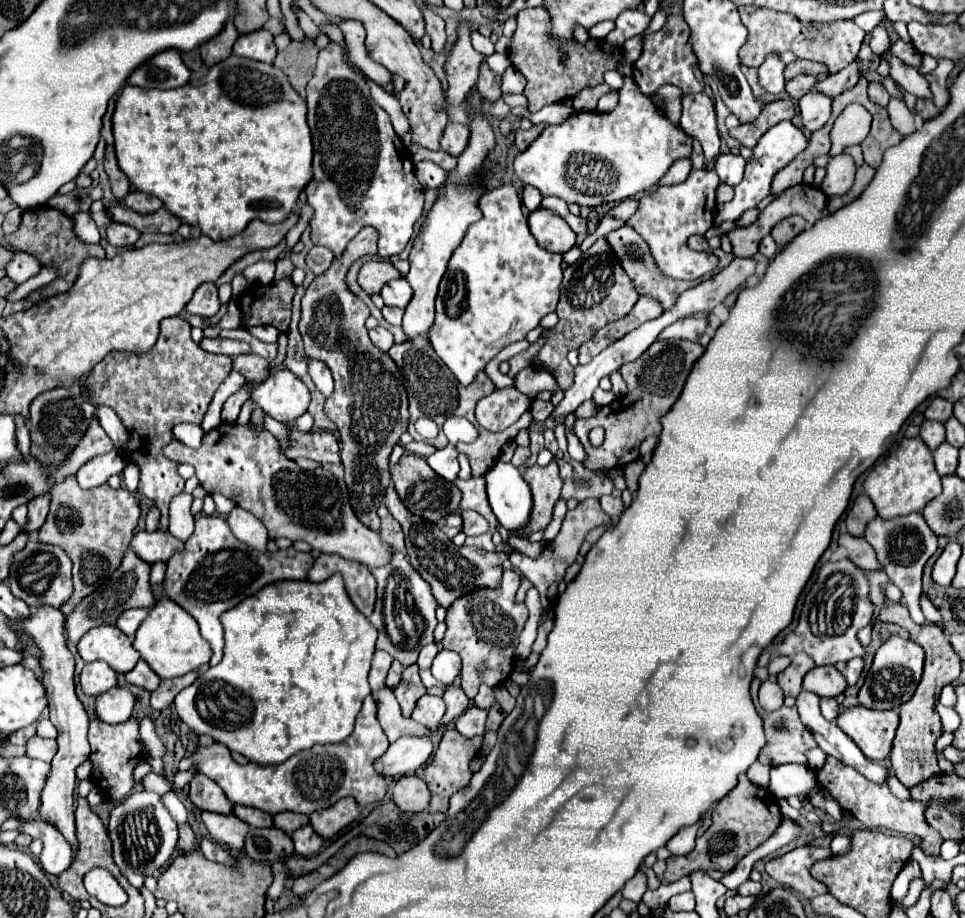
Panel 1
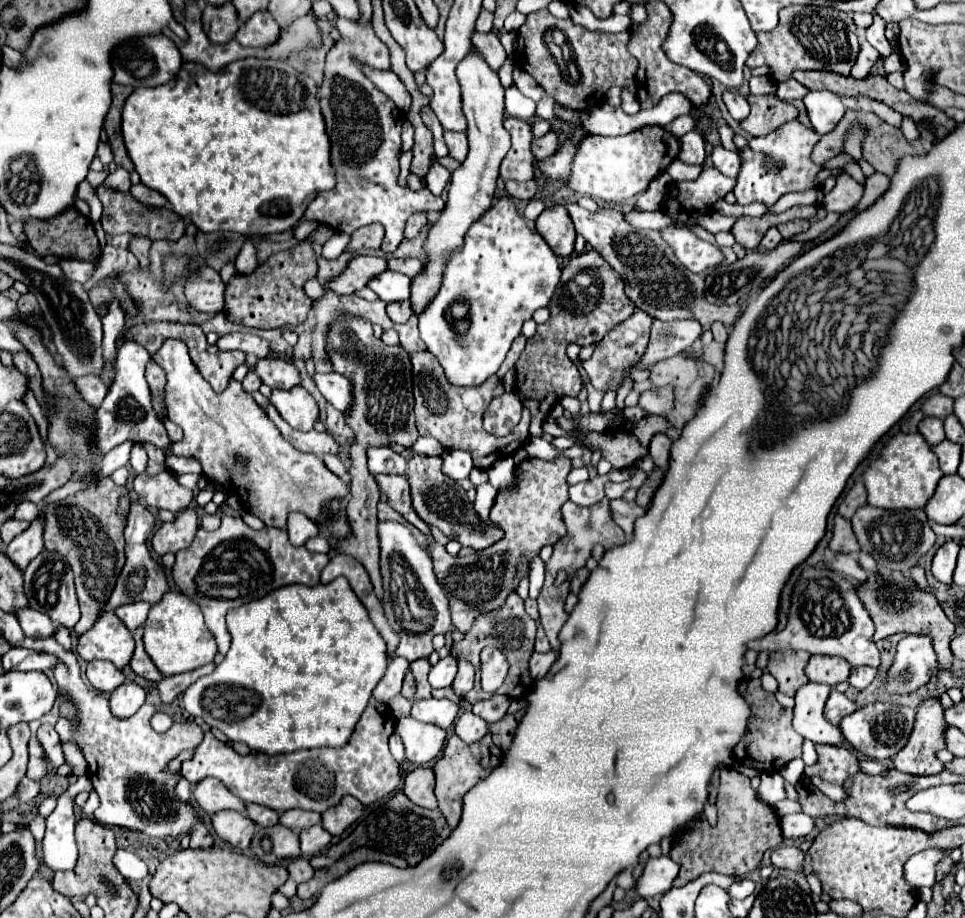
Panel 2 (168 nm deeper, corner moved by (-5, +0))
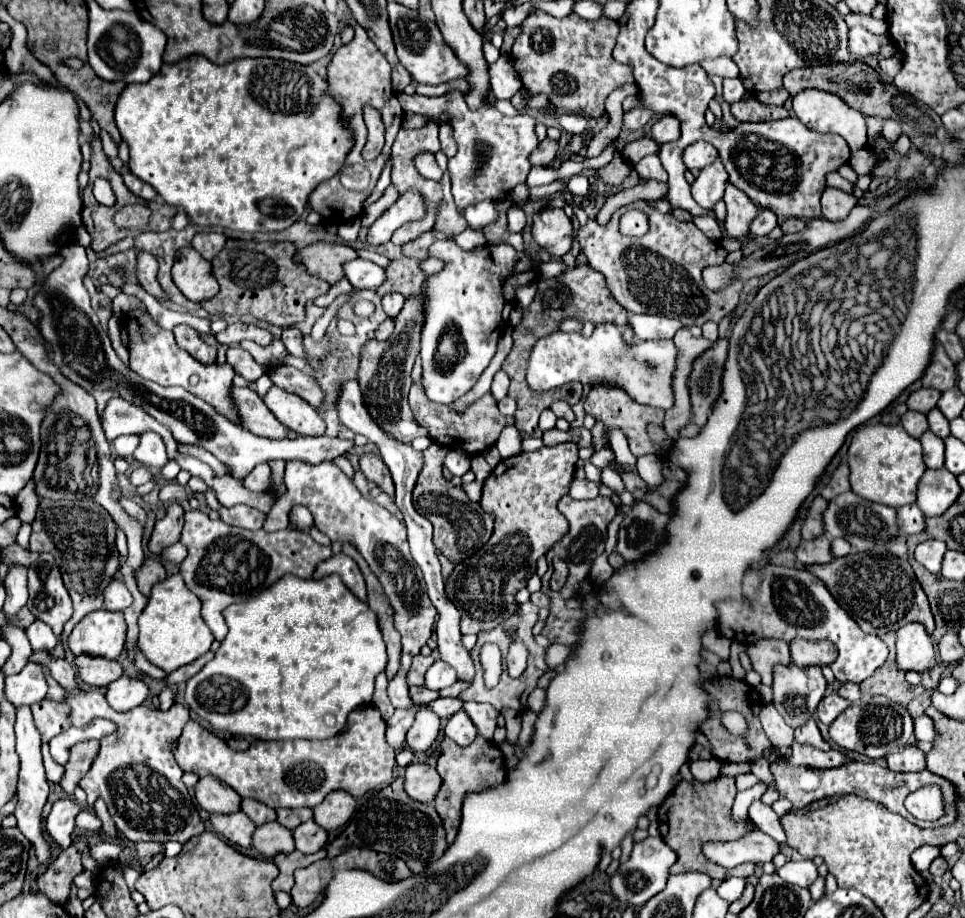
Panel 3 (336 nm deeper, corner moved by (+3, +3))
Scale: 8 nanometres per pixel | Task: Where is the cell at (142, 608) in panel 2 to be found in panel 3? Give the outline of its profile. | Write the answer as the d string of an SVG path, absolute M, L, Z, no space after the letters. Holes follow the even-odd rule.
M120 579L110 581L110 585L104 591L104 597L106 597L106 611L122 613L126 607L132 605L132 595L128 593L124 581Z

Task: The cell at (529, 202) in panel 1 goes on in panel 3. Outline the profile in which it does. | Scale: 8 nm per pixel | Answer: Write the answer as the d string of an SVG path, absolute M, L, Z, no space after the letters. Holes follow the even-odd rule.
M512 207L508 211L508 229L510 231L522 231L526 225L526 213L518 207Z

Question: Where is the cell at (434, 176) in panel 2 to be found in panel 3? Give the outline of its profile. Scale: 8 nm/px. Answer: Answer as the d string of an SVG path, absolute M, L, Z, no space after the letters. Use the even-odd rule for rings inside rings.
M482 201L482 203L466 207L462 211L462 215L468 221L468 226L482 231L486 223L490 223L490 221L494 221L494 217L498 217L498 211L494 209L492 201Z

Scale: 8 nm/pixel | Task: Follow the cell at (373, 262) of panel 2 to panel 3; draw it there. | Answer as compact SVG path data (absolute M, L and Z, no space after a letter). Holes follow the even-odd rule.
M314 243L296 255L308 267L308 273L334 285L344 277L344 263L358 259L358 253L346 243Z

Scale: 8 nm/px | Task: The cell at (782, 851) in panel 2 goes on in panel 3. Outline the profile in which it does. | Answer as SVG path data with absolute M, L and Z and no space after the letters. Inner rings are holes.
M750 831L744 837L728 843L706 843L702 853L722 865L722 867L736 867L740 863L766 863L772 861L774 855L780 853L780 845L762 831Z

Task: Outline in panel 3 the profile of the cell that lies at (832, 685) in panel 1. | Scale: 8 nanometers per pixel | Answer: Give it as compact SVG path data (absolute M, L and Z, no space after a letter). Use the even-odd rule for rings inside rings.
M794 639L790 643L792 651L792 661L800 667L824 667L832 665L838 657L838 649L828 643L828 641L804 641L804 639Z

